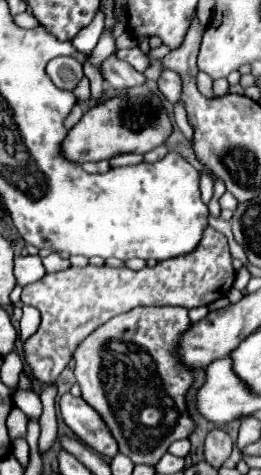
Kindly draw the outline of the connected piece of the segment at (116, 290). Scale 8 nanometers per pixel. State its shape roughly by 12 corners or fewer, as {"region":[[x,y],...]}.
{"region":[[228,240],[138,272],[70,266],[24,286],[24,344],[54,384],[80,342],[136,306],[208,306],[234,284]]}

